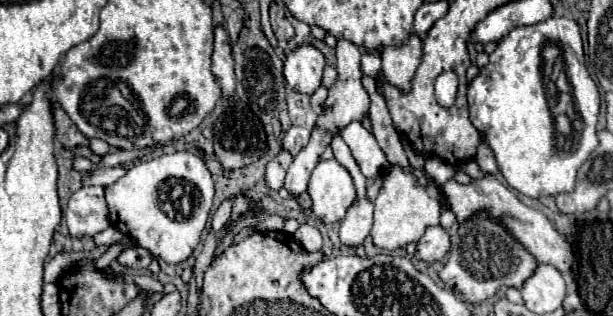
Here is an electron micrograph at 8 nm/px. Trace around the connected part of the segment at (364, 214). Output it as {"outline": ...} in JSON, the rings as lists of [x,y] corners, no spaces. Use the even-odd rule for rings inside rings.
{"outline":[[[368,198],[356,200],[342,220],[340,226],[340,242],[344,246],[360,246],[372,228],[372,202]]]}

